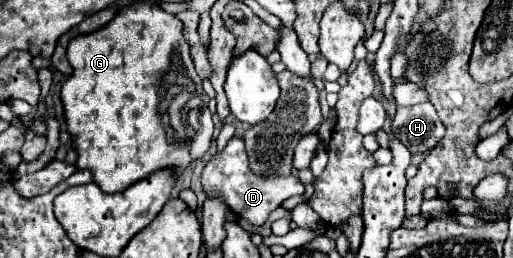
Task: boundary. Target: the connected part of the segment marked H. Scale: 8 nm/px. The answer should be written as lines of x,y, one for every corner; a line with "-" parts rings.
431,103
413,107
397,107
393,119
393,133
413,153
427,155
445,135
445,127

